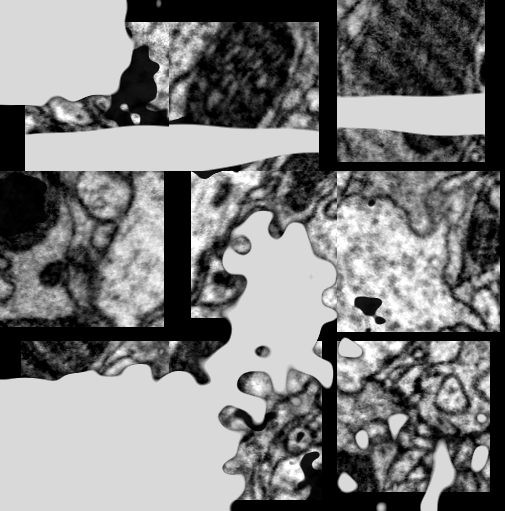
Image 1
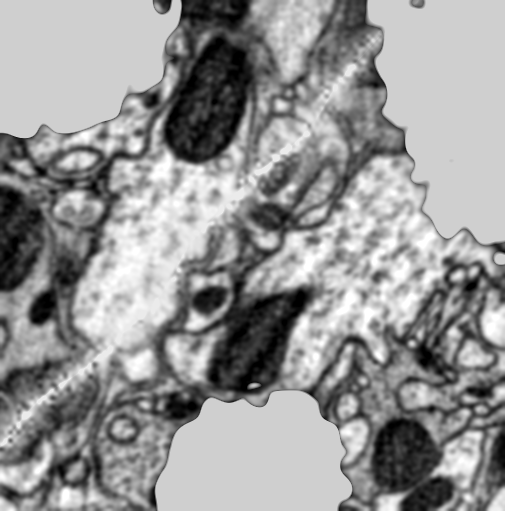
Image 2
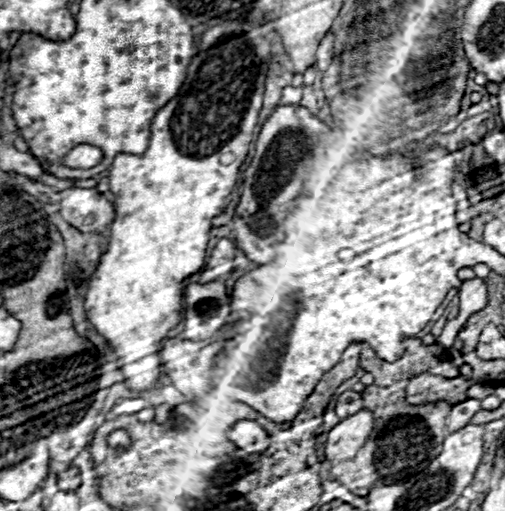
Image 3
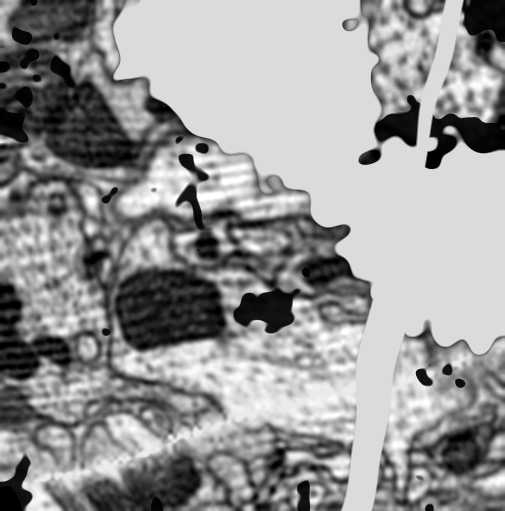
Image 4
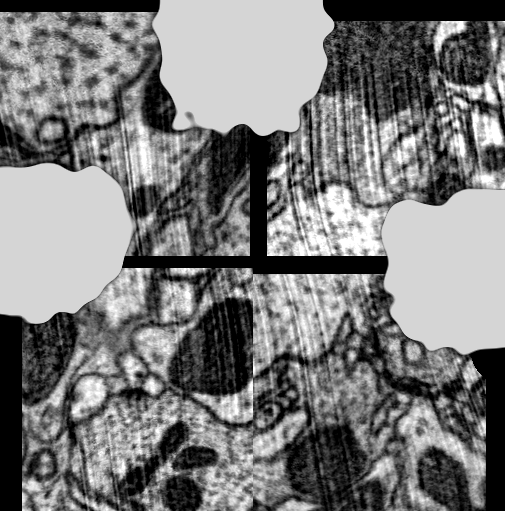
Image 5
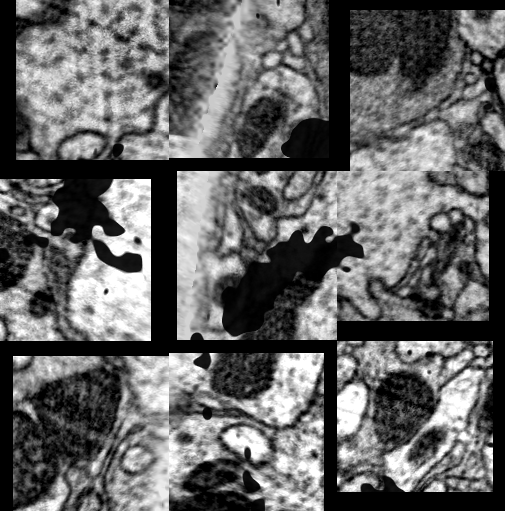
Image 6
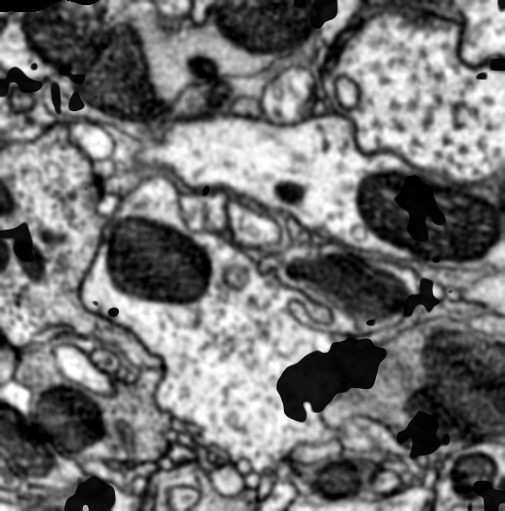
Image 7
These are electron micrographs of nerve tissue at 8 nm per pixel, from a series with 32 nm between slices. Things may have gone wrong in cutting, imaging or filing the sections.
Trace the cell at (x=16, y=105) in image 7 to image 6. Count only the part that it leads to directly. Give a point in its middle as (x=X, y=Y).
(x=89, y=504)

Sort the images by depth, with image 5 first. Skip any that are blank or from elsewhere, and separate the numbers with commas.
5, 7, 1, 4, 3, 2, 6

